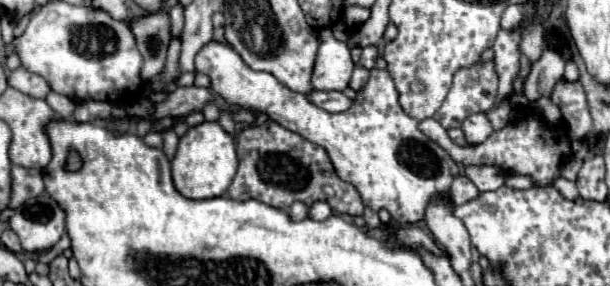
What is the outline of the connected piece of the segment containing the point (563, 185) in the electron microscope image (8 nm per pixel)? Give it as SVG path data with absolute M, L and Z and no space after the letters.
M557 178L553 186L559 190L559 194L561 194L563 198L569 198L569 200L577 200L577 198L579 198L579 194L577 194L577 186L575 186L575 182L571 182L571 180Z

